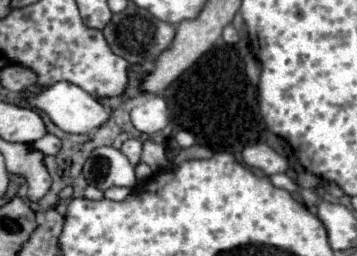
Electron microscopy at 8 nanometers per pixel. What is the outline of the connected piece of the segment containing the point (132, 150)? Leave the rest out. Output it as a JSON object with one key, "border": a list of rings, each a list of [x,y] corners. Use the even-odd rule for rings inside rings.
{"border":[[[126,140],[122,144],[122,152],[126,154],[126,158],[130,160],[132,166],[140,164],[140,154],[142,154],[142,142],[140,140]]]}

